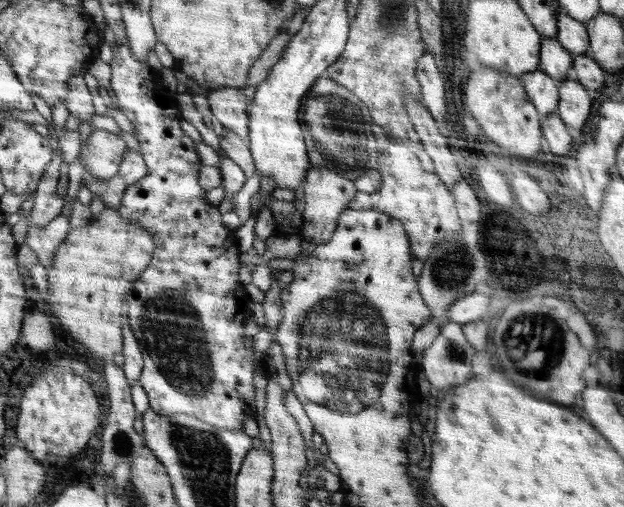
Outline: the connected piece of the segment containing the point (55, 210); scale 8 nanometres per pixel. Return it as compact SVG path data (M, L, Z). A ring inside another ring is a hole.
M61 151L53 154L53 162L45 169L45 175L41 178L37 190L33 194L33 209L31 209L31 220L33 224L41 227L47 226L51 221L56 220L61 213L61 207L66 205L66 201L57 194L57 185L60 177L60 165L63 164Z

